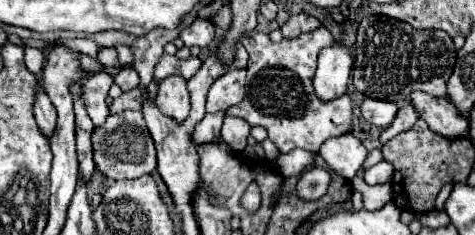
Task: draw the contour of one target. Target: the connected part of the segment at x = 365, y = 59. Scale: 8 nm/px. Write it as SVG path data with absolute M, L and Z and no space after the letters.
M365 16L357 28L353 84L369 98L399 102L413 90L433 96L447 96L445 82L455 66L455 46L443 30L413 30L405 22L385 16Z

